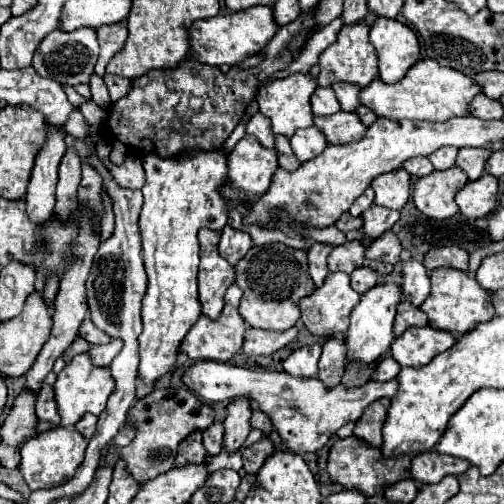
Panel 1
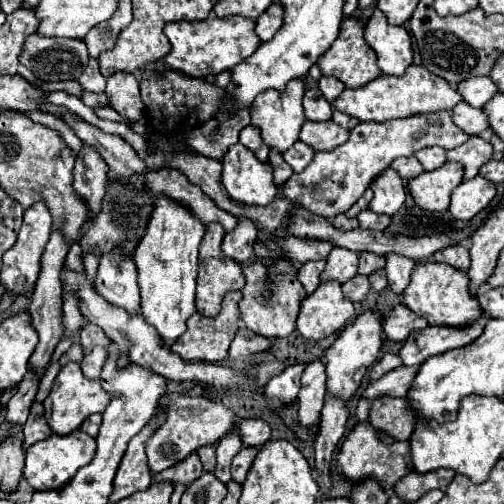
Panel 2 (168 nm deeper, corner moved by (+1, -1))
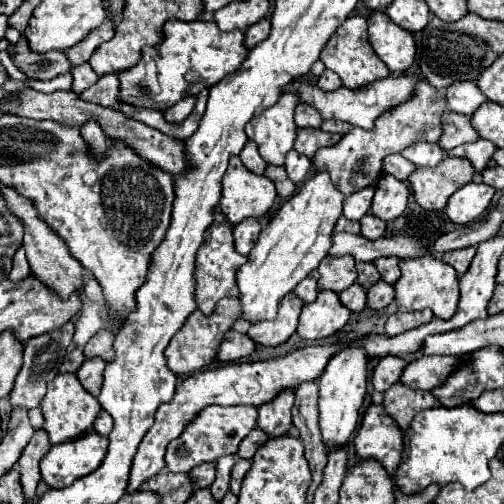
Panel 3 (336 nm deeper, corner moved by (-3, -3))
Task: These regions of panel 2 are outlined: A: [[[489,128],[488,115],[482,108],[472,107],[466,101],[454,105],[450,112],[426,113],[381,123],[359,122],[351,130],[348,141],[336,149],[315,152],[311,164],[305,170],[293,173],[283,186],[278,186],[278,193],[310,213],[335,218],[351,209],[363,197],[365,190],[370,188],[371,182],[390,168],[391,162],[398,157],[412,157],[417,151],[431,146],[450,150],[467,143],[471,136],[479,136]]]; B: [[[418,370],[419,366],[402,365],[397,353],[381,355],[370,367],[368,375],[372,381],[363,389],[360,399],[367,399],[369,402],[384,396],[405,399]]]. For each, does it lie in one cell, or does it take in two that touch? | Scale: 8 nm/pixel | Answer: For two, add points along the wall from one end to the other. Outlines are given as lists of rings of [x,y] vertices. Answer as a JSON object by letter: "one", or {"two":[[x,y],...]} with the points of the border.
{"A":{"two":[[450,112],[451,119],[465,132],[472,135]]},"B":{"two":[[401,365],[386,373],[372,380]]}}

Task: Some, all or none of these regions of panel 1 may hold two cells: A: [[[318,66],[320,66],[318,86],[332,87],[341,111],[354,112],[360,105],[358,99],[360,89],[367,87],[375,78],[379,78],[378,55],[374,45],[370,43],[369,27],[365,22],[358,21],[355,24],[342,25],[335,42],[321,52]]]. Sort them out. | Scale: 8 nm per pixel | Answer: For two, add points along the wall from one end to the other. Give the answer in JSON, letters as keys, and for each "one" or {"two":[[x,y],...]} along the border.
{"A":{"two":[[331,86],[336,81],[348,81],[355,83],[360,88]]}}

